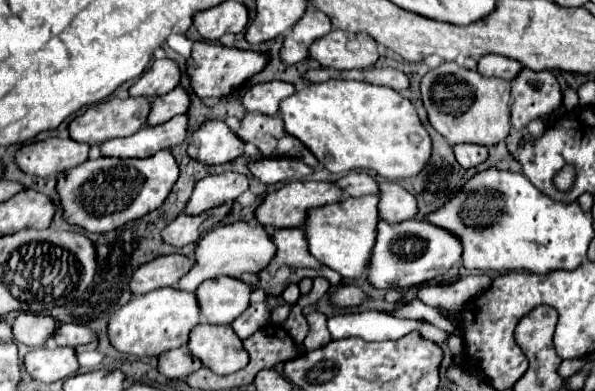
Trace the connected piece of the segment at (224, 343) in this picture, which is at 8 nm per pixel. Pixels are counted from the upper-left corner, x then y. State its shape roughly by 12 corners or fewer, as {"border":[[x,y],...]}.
{"border":[[198,323],[188,349],[218,375],[250,361],[230,325]]}

